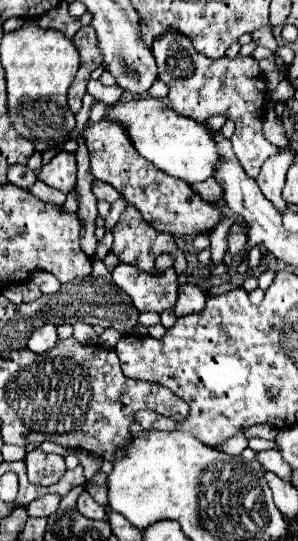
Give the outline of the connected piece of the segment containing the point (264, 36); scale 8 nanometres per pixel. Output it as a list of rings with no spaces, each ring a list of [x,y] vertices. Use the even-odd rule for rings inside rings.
[[[264,26],[264,28],[254,30],[254,32],[252,32],[252,40],[254,40],[254,44],[266,46],[266,48],[270,48],[272,52],[278,48],[278,44],[276,44],[276,40],[274,40],[274,36],[272,36],[272,26]]]

